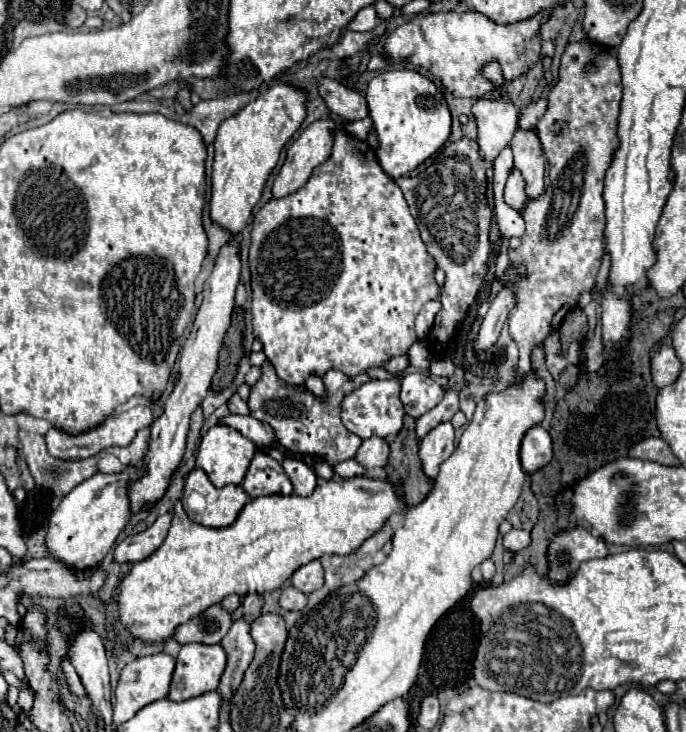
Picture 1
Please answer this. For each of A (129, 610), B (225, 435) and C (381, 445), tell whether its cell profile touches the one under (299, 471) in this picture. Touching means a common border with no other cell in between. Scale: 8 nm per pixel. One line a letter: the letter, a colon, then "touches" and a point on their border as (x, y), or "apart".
A: touches (309, 494)
B: apart
C: apart

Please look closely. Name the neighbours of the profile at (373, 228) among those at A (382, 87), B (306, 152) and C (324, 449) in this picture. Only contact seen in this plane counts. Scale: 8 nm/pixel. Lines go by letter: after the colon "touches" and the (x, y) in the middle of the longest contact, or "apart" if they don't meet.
A: touches (381, 167)
B: touches (323, 162)
C: touches (279, 377)

